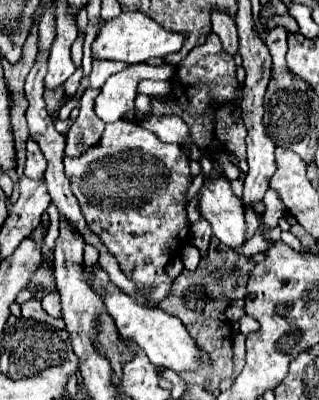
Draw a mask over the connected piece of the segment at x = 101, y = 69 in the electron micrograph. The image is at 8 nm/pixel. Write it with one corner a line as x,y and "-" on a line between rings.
94,60
92,62
92,74
90,74
90,82
92,82
92,88
100,88
104,86
104,82
116,74
118,70
124,70
128,68
128,64
124,62
112,62
112,60

